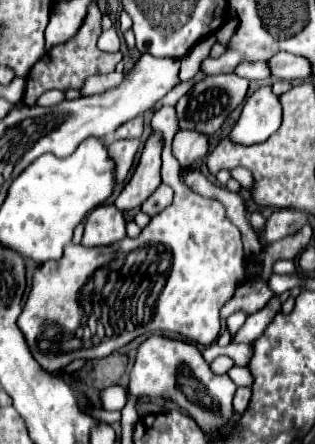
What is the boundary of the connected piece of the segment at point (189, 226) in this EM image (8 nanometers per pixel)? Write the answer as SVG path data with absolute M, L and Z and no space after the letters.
M161 106L151 120L151 128L163 136L161 179L162 183L174 190L173 204L167 206L161 214L153 216L153 220L137 238L125 238L103 248L69 244L61 260L43 262L35 270L33 288L17 320L17 326L23 332L33 358L45 372L59 372L79 358L105 358L137 336L153 332L175 332L191 342L209 346L219 334L221 306L233 296L235 288L247 276L241 234L227 220L223 204L215 198L203 198L195 194L181 178L180 165L171 150L173 136L179 130L175 108Z

